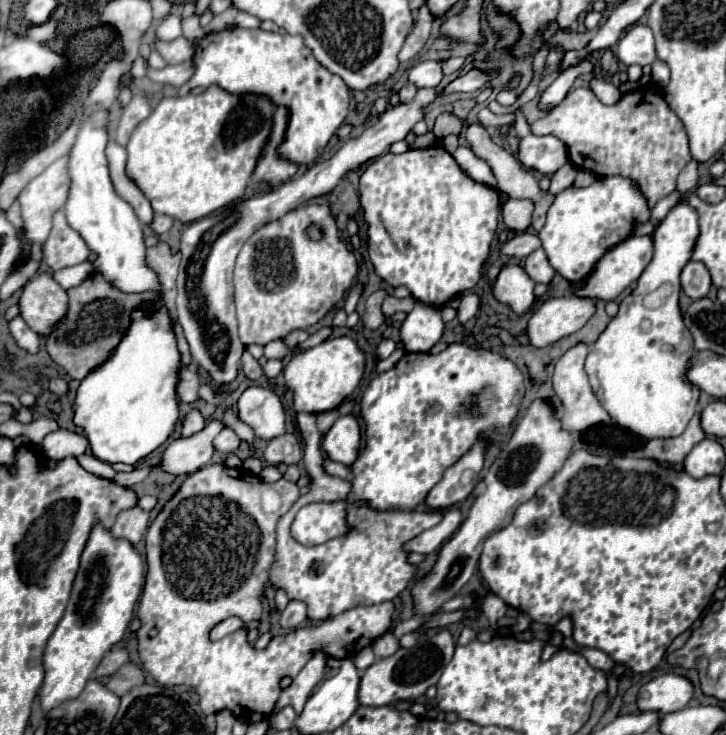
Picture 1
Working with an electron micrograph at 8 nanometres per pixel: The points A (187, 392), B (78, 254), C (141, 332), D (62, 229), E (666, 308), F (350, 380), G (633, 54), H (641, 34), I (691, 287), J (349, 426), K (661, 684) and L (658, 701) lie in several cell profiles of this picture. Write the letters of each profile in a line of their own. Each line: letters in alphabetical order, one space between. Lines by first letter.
A
B D
C
E
F
G H
I
J
K L

